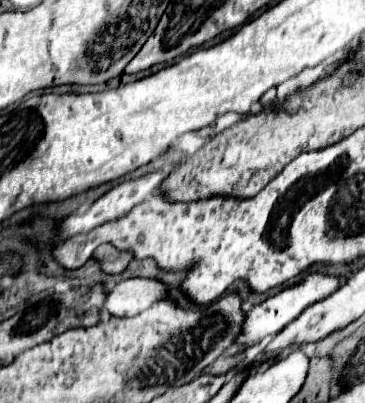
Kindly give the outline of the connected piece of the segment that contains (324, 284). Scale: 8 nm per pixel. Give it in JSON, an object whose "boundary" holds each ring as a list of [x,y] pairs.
{"boundary":[[[313,271],[313,273],[305,275],[301,283],[291,285],[291,287],[275,293],[273,297],[269,297],[269,299],[265,299],[263,303],[255,305],[255,307],[247,313],[245,323],[243,323],[243,331],[241,331],[241,335],[237,337],[237,343],[243,343],[245,347],[251,347],[251,345],[257,345],[257,343],[259,343],[261,339],[265,339],[267,335],[281,331],[285,325],[289,325],[293,319],[297,319],[299,313],[301,313],[305,307],[309,307],[311,303],[315,303],[315,301],[319,301],[319,299],[335,293],[335,289],[339,289],[341,283],[343,283],[347,277],[349,277],[349,273],[347,273],[347,275],[329,275],[329,273],[325,273],[325,271]]]}

